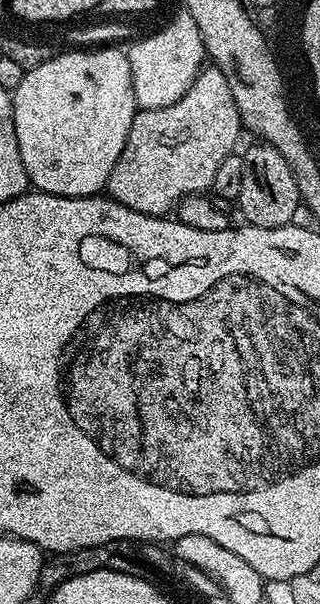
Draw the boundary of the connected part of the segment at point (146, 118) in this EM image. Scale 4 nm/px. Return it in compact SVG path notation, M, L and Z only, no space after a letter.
M203 66L180 101L164 105L164 109L136 112L128 141L124 141L124 149L112 165L105 194L120 205L128 205L128 209L136 209L136 213L169 216L189 195L213 188L216 169L220 169L224 157L235 154L238 134L243 131L227 77L218 66Z

